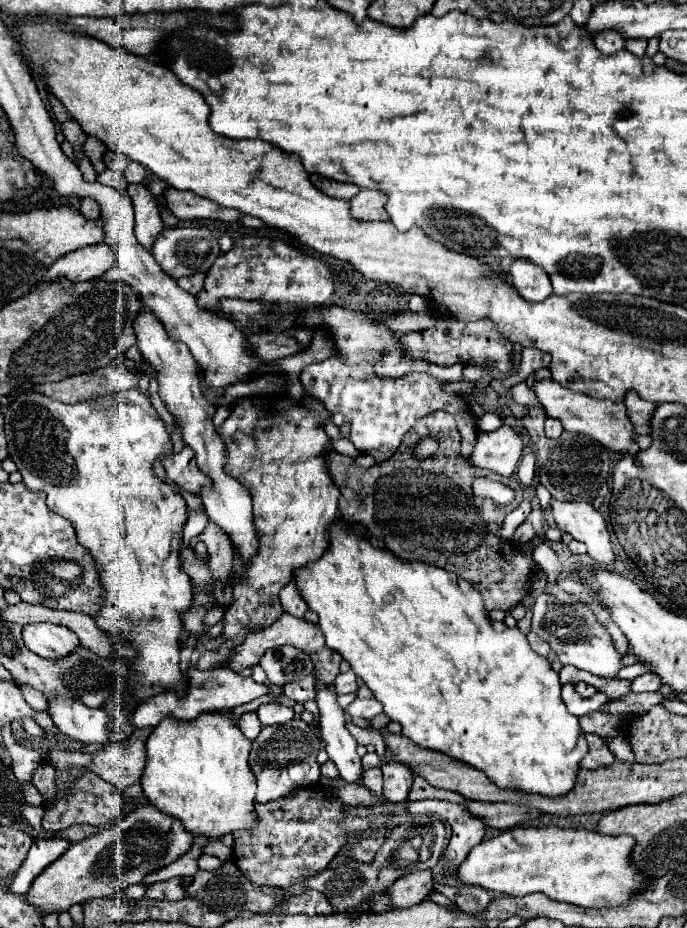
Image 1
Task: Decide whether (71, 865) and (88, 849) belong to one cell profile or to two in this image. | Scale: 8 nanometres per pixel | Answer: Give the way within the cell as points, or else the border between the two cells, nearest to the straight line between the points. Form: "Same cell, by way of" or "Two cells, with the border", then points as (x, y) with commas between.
Same cell, by way of (80, 871)

